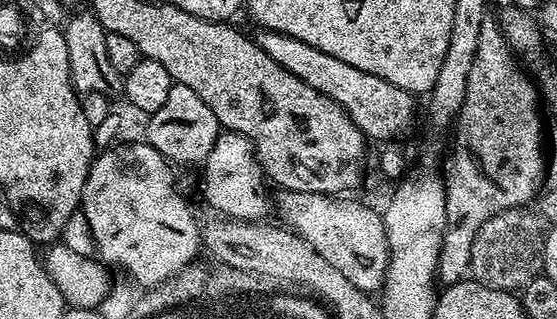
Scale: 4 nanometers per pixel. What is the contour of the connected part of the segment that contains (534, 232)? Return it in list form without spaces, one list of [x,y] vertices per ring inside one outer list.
[[[524,208],[500,211],[481,223],[471,245],[470,276],[478,283],[500,291],[516,292],[533,279],[539,269],[541,232]]]

